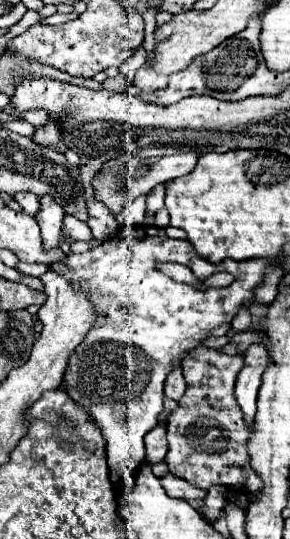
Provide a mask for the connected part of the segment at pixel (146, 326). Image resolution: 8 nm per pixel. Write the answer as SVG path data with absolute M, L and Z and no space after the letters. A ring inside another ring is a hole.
M126 226L118 234L120 238L110 238L98 248L92 248L84 254L68 254L66 264L54 264L52 270L66 278L74 290L84 292L88 300L94 304L96 320L88 334L84 336L82 344L70 354L64 382L66 392L74 398L80 406L84 406L102 428L106 436L106 456L110 468L110 480L116 484L118 492L128 492L134 486L134 478L144 464L144 446L142 438L158 424L158 414L164 410L164 380L168 372L182 362L182 358L198 344L202 344L208 336L224 336L232 328L232 318L236 316L238 308L252 298L252 290L258 282L262 282L262 270L270 266L268 260L254 258L246 262L220 262L218 266L208 262L206 258L198 256L190 242L172 240L166 236L162 228L156 226ZM156 260L170 260L188 266L198 280L206 280L210 274L216 272L230 272L234 282L228 288L208 288L198 290L188 284L178 284L166 274L154 268Z

